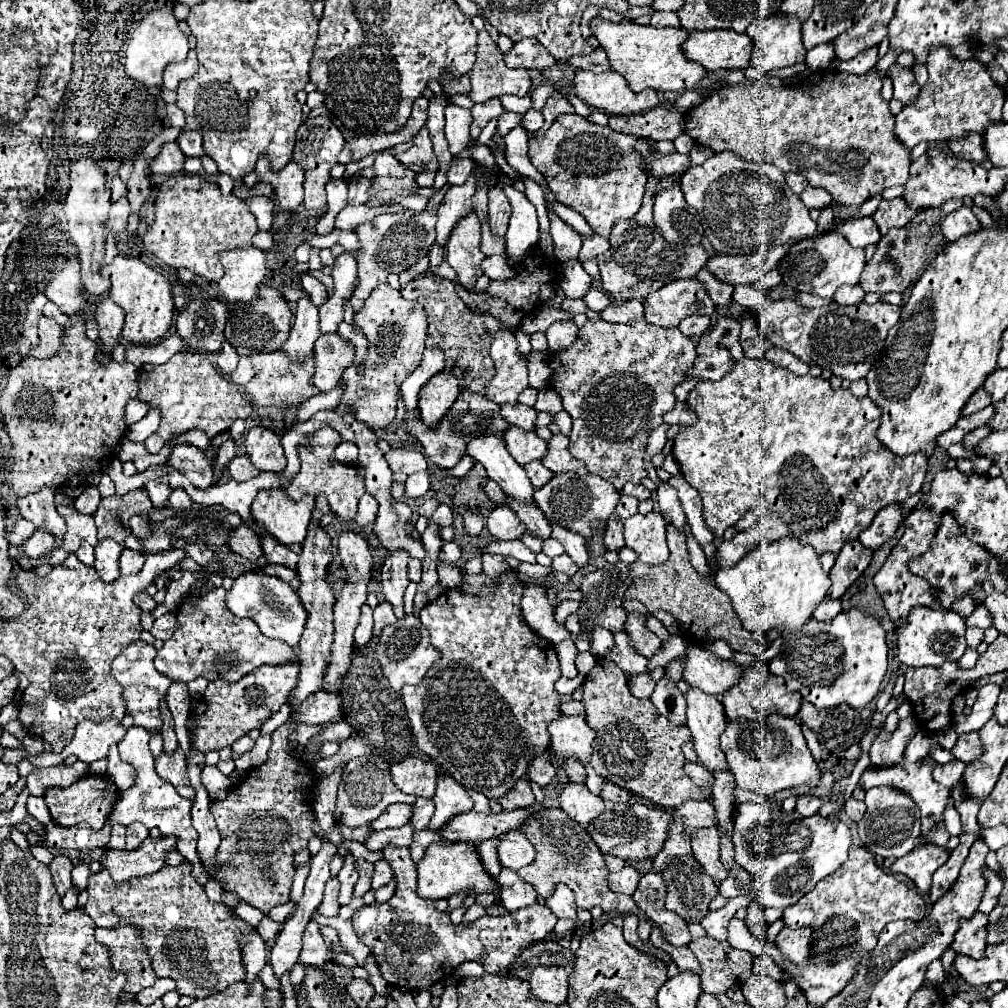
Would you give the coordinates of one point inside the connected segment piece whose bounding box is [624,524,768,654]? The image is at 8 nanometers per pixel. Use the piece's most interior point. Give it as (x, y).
(704, 613)

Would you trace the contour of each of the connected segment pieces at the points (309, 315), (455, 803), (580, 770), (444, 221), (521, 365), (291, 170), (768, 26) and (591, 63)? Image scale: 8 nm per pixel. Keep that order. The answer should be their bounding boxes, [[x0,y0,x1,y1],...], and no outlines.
[[282,284,320,358],[428,776,472,832],[566,760,586,784],[436,172,474,246],[486,330,529,404],[254,158,304,210],[748,16,806,72],[568,48,610,72]]

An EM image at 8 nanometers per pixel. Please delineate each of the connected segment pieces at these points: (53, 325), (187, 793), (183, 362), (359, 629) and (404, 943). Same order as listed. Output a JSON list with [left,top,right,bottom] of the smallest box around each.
[[30,315,64,358],[156,748,196,800],[138,350,252,452],[354,604,372,646],[352,846,558,990]]

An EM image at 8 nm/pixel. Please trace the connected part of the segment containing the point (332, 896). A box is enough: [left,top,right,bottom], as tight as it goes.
[318,878,340,916]

